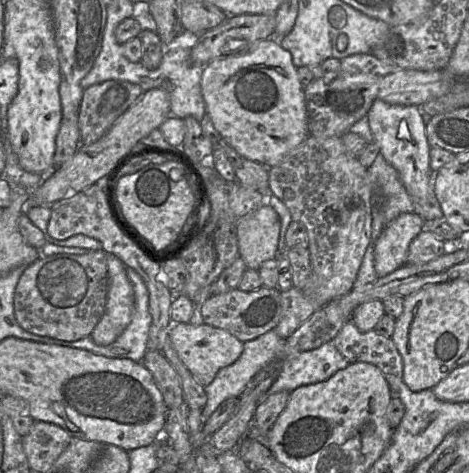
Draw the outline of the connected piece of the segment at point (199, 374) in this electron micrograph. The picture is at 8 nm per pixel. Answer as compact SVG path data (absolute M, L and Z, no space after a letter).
M190 323L172 324L170 340L179 359L202 386L207 386L223 367L233 364L243 351L243 342L228 331L207 324L198 326Z

